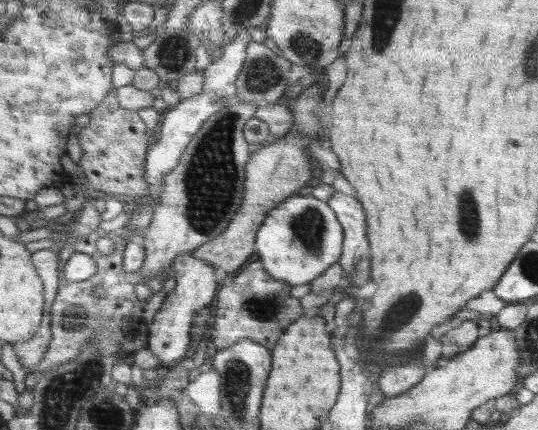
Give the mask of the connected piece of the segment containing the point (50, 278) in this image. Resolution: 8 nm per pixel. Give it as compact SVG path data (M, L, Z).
M40 250L32 255L32 260L40 272L40 278L44 282L44 298L46 298L45 307L53 306L59 294L62 270L60 268L60 259L62 259L61 250Z

